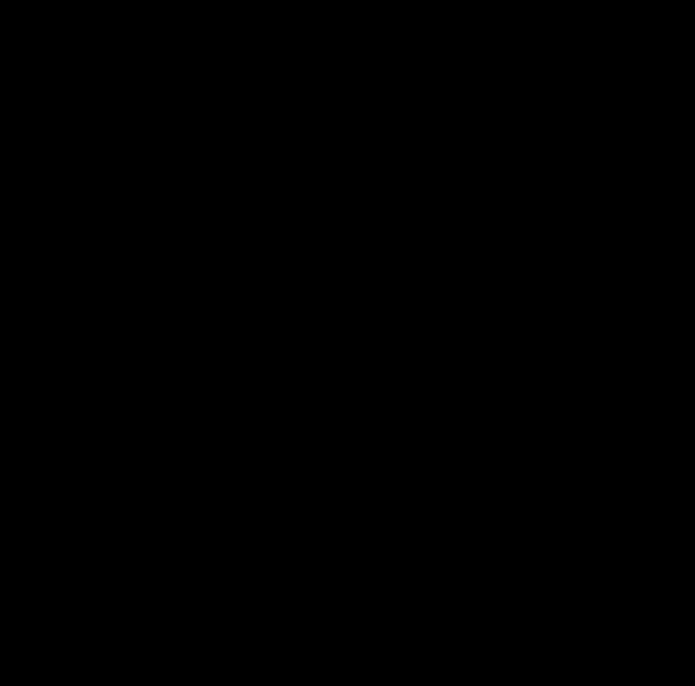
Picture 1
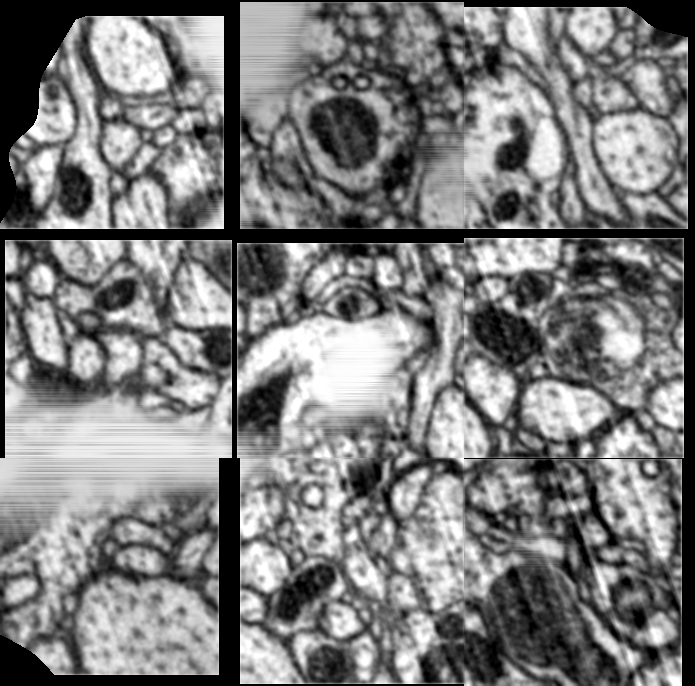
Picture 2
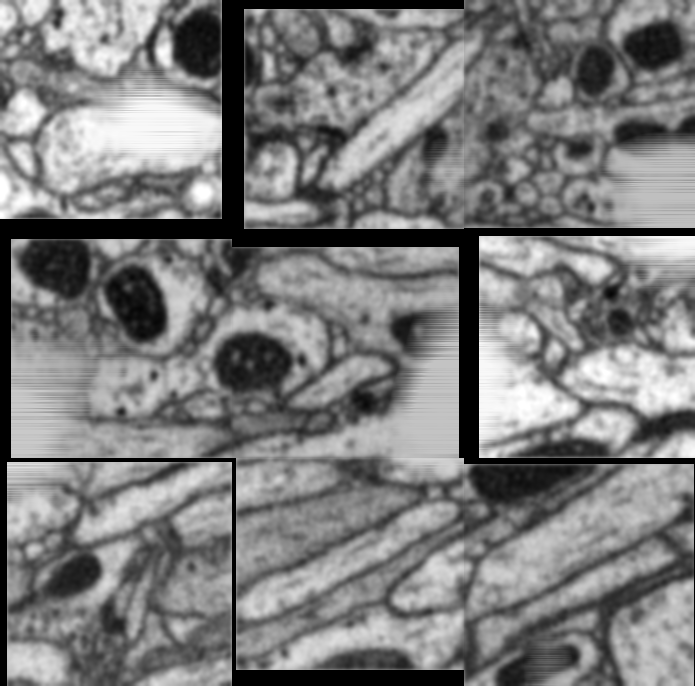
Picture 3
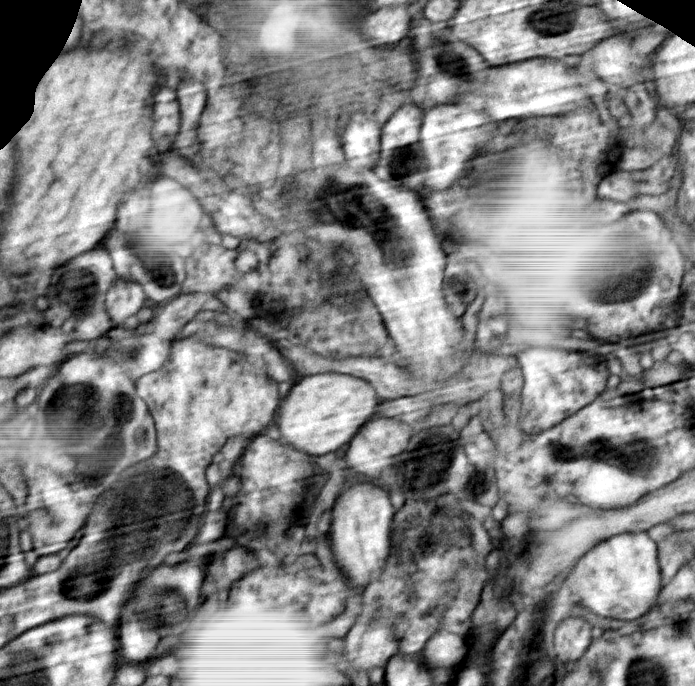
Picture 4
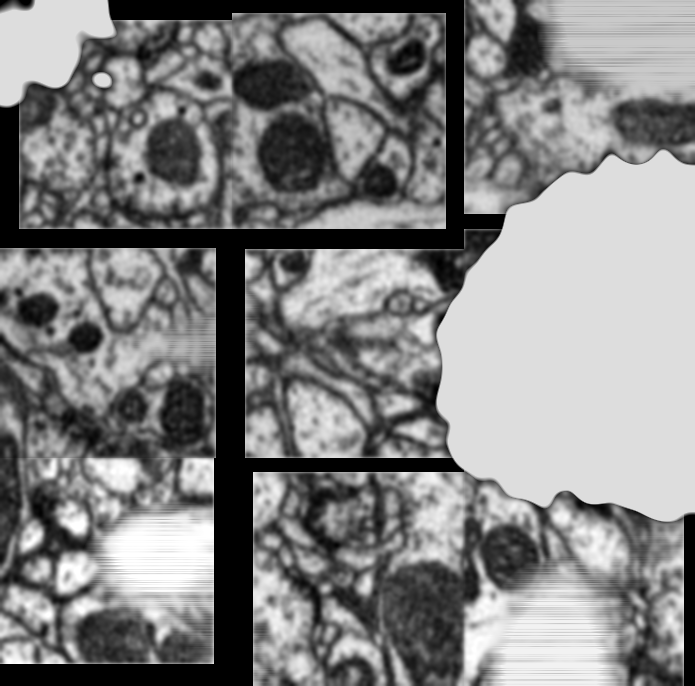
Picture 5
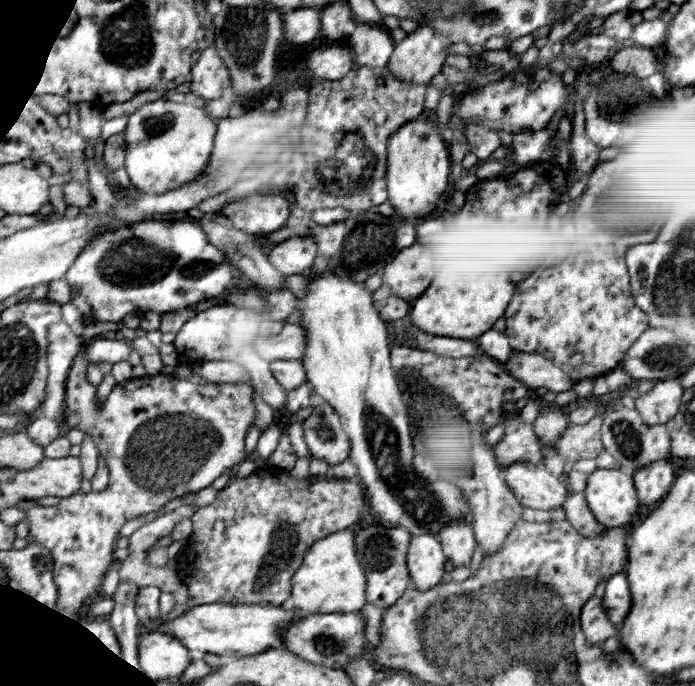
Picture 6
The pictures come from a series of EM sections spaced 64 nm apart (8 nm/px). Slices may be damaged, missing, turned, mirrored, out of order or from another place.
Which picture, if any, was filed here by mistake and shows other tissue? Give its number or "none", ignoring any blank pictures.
3

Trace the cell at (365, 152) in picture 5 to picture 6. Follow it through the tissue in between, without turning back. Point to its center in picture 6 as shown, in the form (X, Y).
(329, 578)

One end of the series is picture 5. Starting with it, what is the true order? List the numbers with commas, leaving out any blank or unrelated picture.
5, 2, 4, 6

